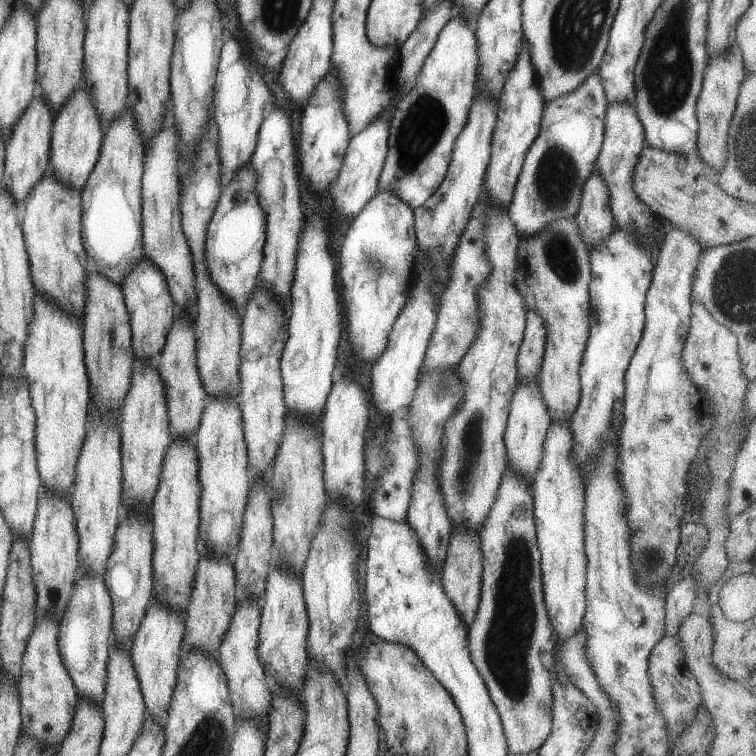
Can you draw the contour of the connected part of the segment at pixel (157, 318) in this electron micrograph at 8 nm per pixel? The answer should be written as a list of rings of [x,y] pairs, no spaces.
[[[141,256],[125,274],[120,283],[120,290],[130,325],[131,351],[136,358],[154,361],[159,352],[162,352],[161,348],[173,324],[173,314],[176,310],[165,283],[165,276],[157,264],[151,262],[147,256]]]

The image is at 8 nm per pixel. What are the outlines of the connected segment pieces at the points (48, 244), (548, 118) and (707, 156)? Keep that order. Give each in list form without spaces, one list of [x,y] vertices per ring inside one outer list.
[[[47,162],[46,166],[45,174],[41,176],[41,180],[37,180],[37,184],[33,184],[33,188],[25,196],[20,209],[22,236],[28,257],[29,275],[34,290],[41,292],[62,308],[82,316],[86,294],[85,287],[83,287],[86,262],[81,237],[81,191],[77,192],[73,188],[67,188],[67,186],[59,184],[49,170],[50,163]]]
[[[597,69],[593,70],[573,92],[567,92],[563,96],[555,96],[552,100],[544,102],[539,132],[529,148],[525,150],[511,202],[507,206],[509,219],[513,222],[513,227],[517,230],[519,237],[527,236],[529,238],[529,236],[541,232],[541,228],[545,228],[545,224],[549,224],[549,220],[557,220],[561,216],[575,217],[577,213],[581,186],[587,180],[587,176],[593,172],[604,134],[607,103],[603,82],[601,82],[597,71]]]
[[[737,44],[721,48],[713,56],[707,56],[702,77],[701,91],[696,99],[697,142],[695,151],[710,170],[719,170],[725,164],[725,138],[731,112],[735,109],[739,84],[745,78],[741,50]]]

